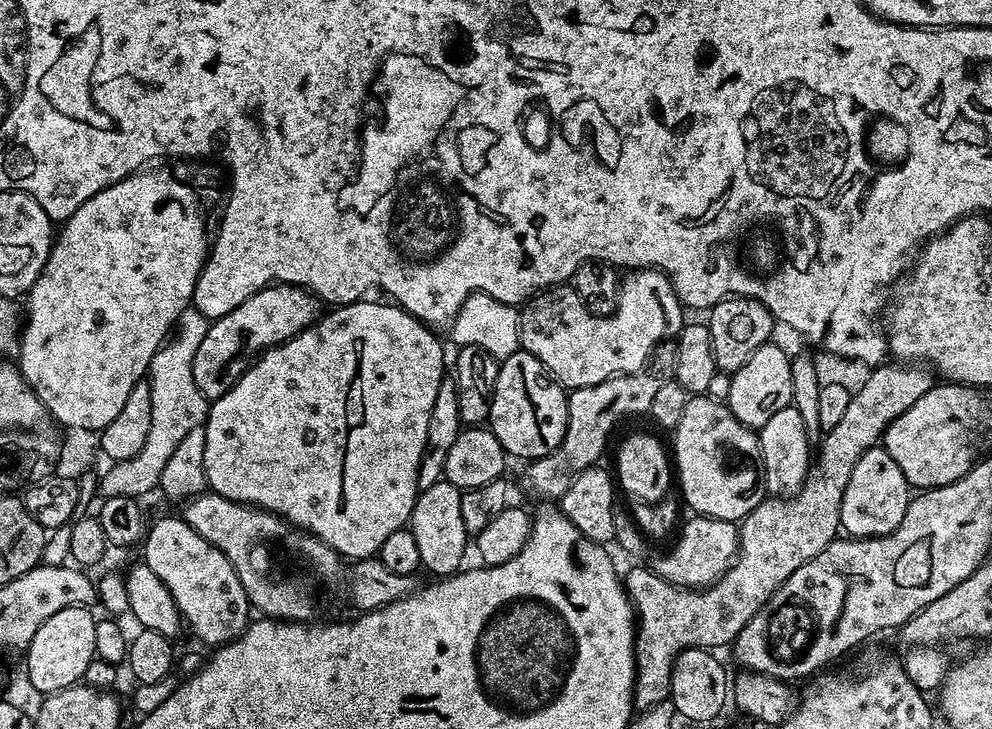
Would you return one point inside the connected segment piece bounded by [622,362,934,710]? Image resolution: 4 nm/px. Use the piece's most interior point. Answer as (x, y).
(781, 534)

